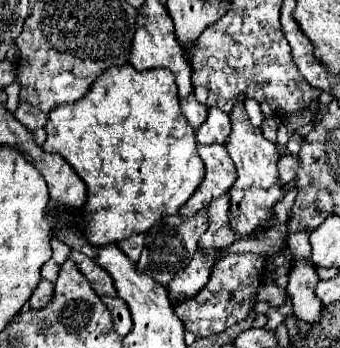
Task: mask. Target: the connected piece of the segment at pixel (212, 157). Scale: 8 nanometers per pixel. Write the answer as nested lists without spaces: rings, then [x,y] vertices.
[[[224,144],[198,146],[198,154],[206,162],[206,176],[192,198],[180,208],[180,216],[194,216],[194,212],[206,208],[212,200],[226,194],[230,184],[234,184],[236,172]]]

